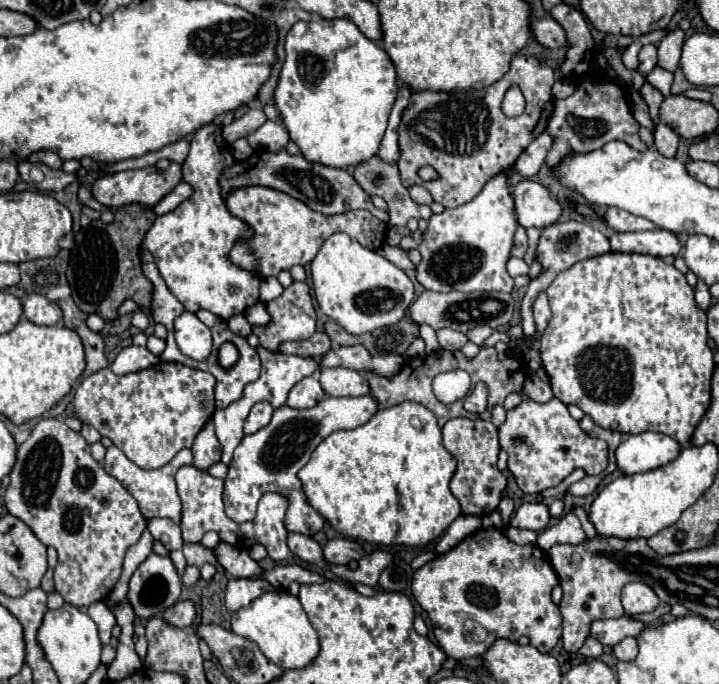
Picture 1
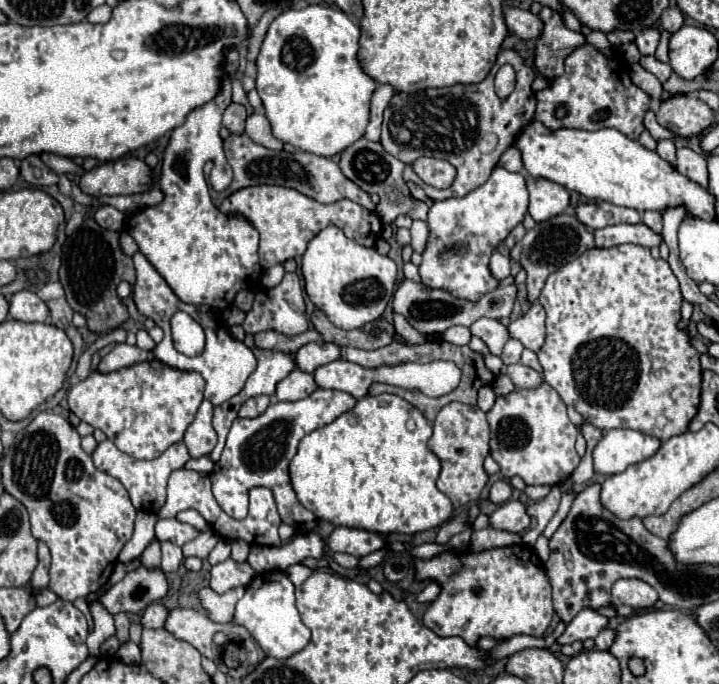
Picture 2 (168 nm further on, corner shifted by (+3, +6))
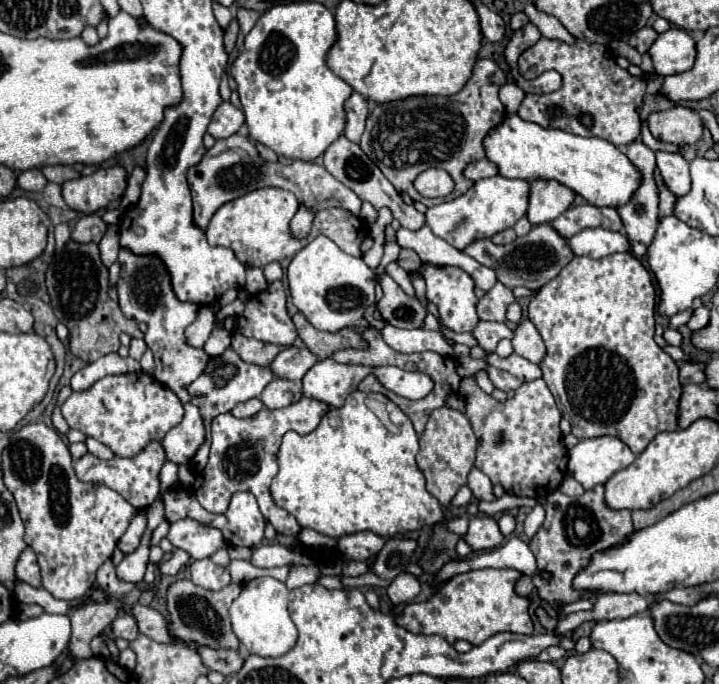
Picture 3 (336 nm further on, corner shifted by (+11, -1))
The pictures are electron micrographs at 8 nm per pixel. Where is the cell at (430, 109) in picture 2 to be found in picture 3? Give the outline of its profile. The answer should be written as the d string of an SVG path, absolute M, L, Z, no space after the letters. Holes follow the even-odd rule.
M479 59L473 67L473 75L467 85L453 97L409 97L397 103L381 103L369 109L367 125L359 147L373 159L381 173L393 183L399 193L407 193L413 201L421 201L427 207L443 201L457 199L473 181L463 177L467 163L483 159L483 137L503 121L505 107L499 101L499 87L505 83L505 73L491 61ZM413 169L443 169L455 181L451 195L443 199L425 199L413 187Z

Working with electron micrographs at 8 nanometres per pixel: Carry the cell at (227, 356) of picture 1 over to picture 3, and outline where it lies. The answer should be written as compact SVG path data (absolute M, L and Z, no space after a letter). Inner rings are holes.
M225 349L221 355L217 357L211 357L213 363L233 363L233 367L237 367L235 371L235 377L229 377L225 381L223 387L215 387L213 383L213 375L201 375L201 379L195 379L193 383L189 383L189 395L193 395L191 403L201 411L201 417L203 417L203 425L207 429L207 435L205 435L205 443L197 449L197 455L193 455L191 459L191 467L195 471L201 471L207 463L207 457L209 457L209 445L211 445L211 421L213 417L217 417L219 413L229 413L237 403L241 401L249 401L253 397L259 397L263 393L263 389L267 387L267 383L273 379L273 371L269 367L259 367L259 365L249 365L245 361L241 361L241 357L233 351L233 349Z

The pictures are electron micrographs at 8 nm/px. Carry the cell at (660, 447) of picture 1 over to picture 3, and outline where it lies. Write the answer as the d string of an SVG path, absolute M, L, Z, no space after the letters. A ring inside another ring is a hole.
M595 437L579 441L569 449L567 471L583 489L603 485L611 475L635 461L631 449L617 437Z

